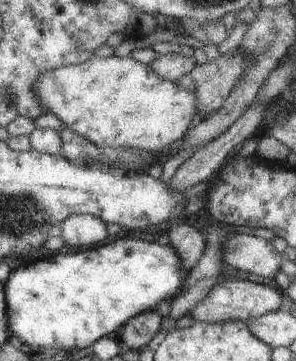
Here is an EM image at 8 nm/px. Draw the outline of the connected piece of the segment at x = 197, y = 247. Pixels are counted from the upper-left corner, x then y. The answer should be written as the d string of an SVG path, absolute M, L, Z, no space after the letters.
M172 222L167 231L167 239L175 250L175 255L179 257L183 269L188 271L199 261L204 250L204 239L195 227Z

